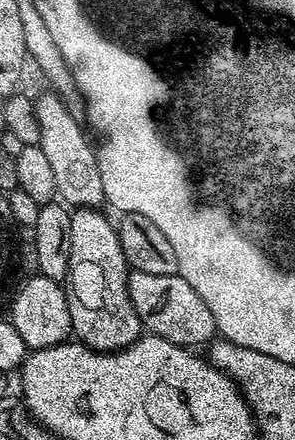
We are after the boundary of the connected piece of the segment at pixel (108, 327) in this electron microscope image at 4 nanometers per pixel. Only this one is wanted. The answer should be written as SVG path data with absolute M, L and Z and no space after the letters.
M76 207L71 211L71 220L69 221L69 269L67 270L67 277L65 280L65 290L67 293L67 304L69 305L69 317L71 318L71 329L74 338L80 343L84 343L87 347L91 347L95 351L122 351L124 347L129 346L130 343L136 343L138 339L144 334L145 328L143 322L137 317L137 309L133 309L133 301L129 299L129 285L127 284L127 277L129 274L129 266L126 261L125 253L122 252L121 241L119 240L119 235L116 231L116 224L114 222L110 223L105 216L102 215L102 210L96 209L94 207Z

